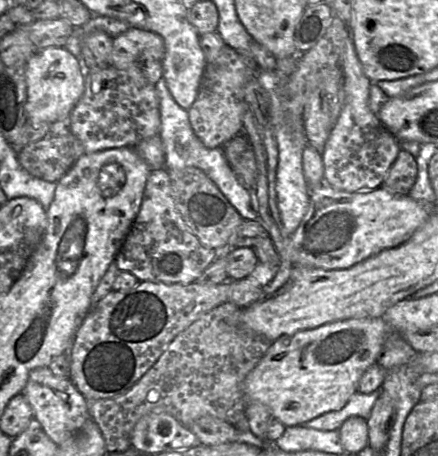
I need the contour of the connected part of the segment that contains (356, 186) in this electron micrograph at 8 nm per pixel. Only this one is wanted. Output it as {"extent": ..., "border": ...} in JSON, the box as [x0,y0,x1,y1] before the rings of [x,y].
{"extent":[321,28,400,192],"border":[[[349,28],[349,37],[342,52],[344,102],[321,154],[324,183],[347,192],[373,190],[382,183],[399,152],[400,142],[385,128],[369,106],[369,80],[356,54]]]}

